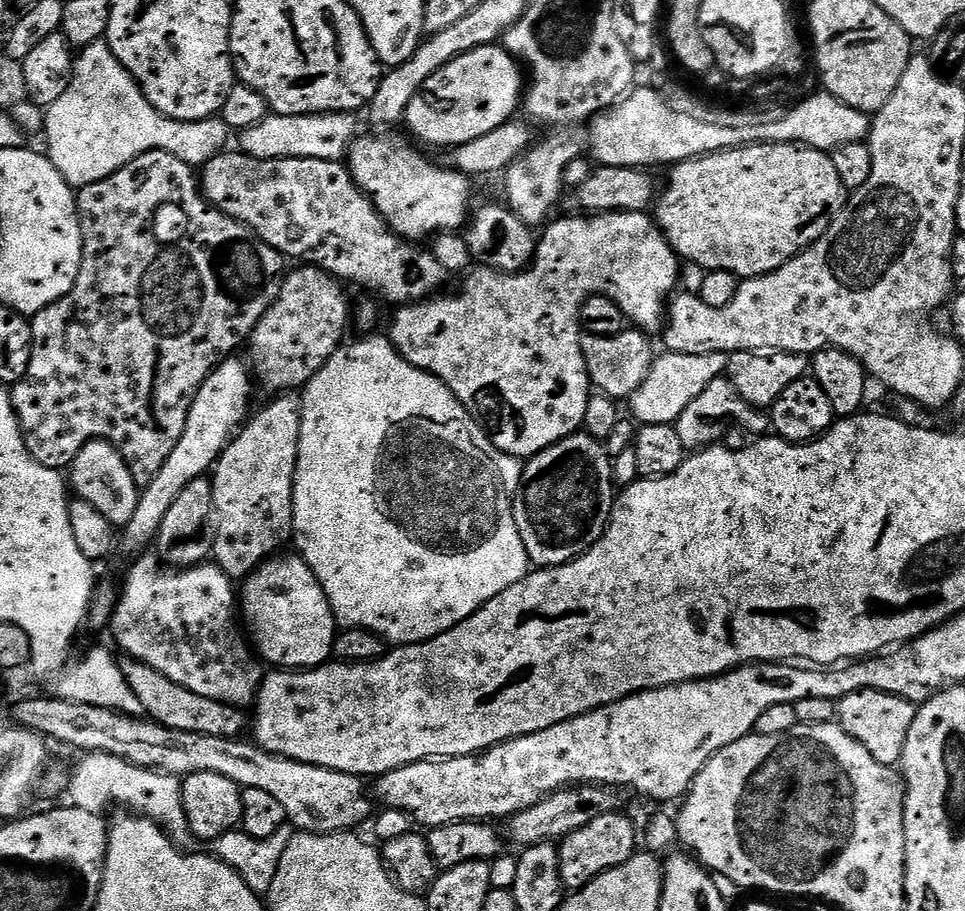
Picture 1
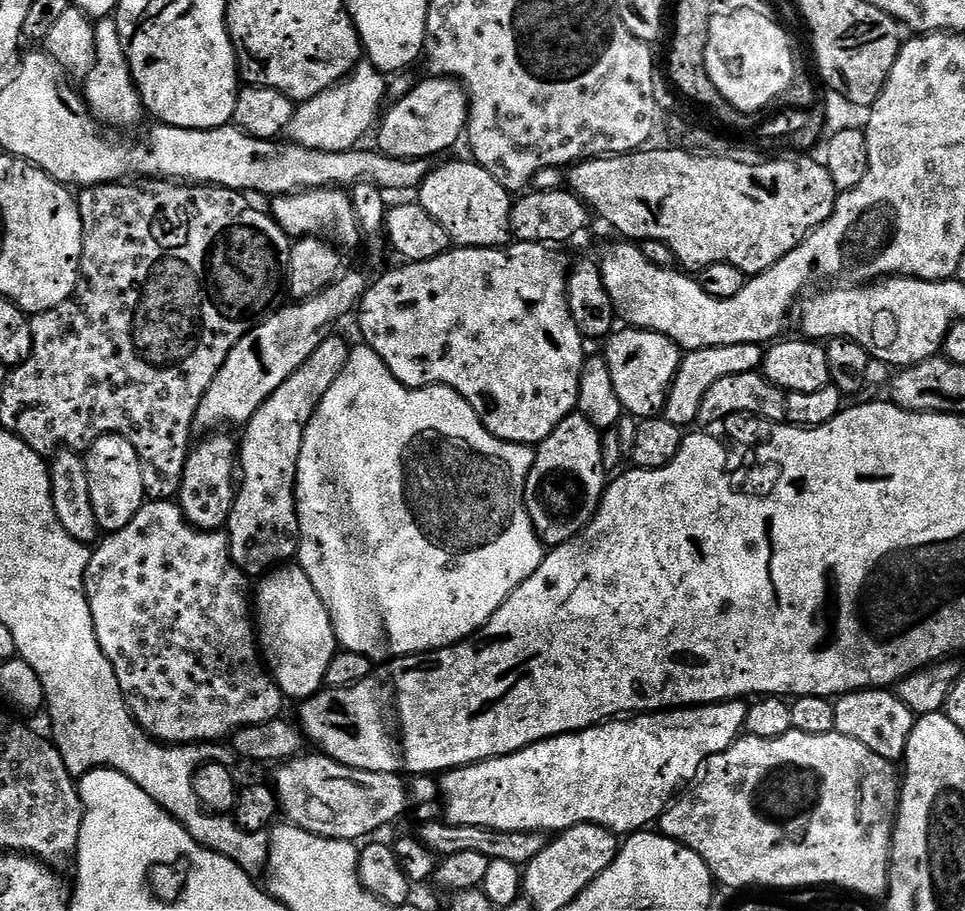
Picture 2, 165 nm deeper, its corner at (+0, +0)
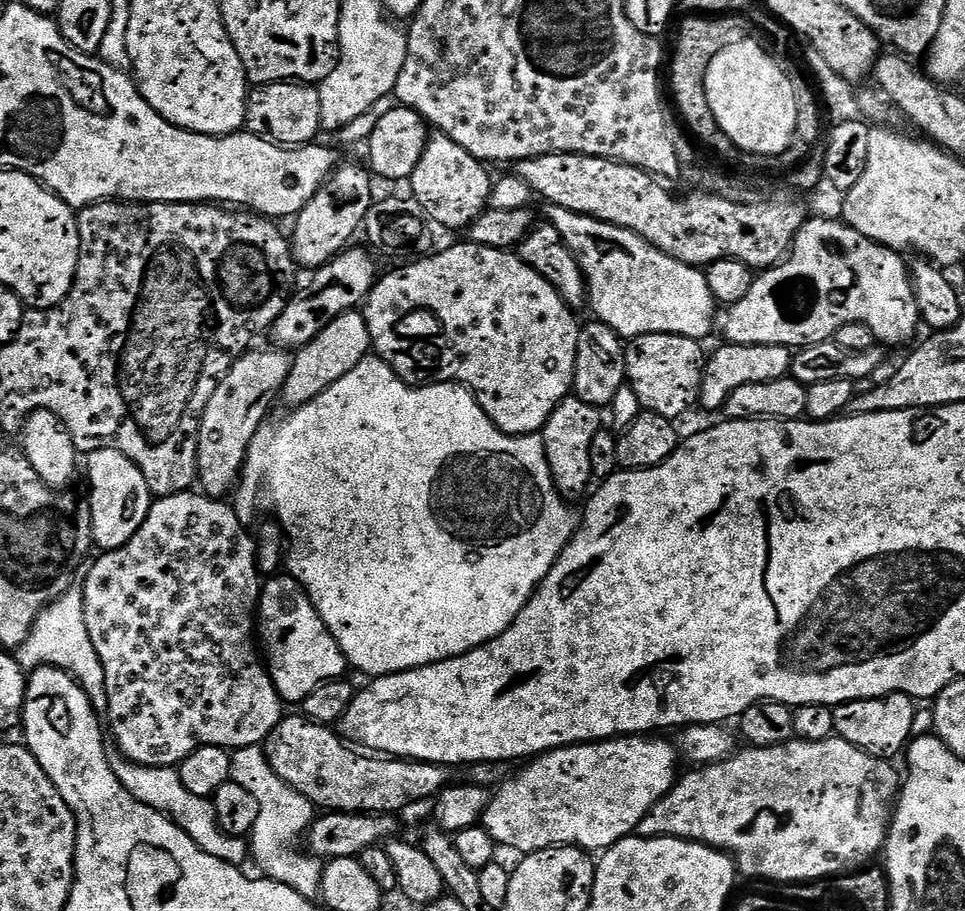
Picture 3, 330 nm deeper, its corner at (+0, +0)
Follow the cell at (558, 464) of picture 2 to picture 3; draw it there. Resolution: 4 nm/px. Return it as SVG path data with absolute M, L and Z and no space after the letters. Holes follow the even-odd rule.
M569 394L554 410L554 414L550 414L543 426L542 435L548 469L556 488L565 498L580 495L583 497L589 491L588 483L593 483L594 477L590 470L590 438L594 438L594 434L602 430L600 415L601 409L582 402L574 394Z

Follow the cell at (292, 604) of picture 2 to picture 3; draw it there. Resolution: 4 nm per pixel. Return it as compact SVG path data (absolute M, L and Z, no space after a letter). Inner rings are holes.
M276 574L263 581L258 605L258 644L281 701L299 705L310 690L345 675L346 661L338 642L334 642L318 610L293 576Z

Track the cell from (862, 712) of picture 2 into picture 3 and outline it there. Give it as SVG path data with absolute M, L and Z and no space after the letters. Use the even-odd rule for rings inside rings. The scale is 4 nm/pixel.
M892 692L888 696L851 700L832 708L834 714L834 733L839 739L858 746L866 754L879 760L895 761L896 755L903 753L913 739L914 714L918 704L915 699L901 692Z

